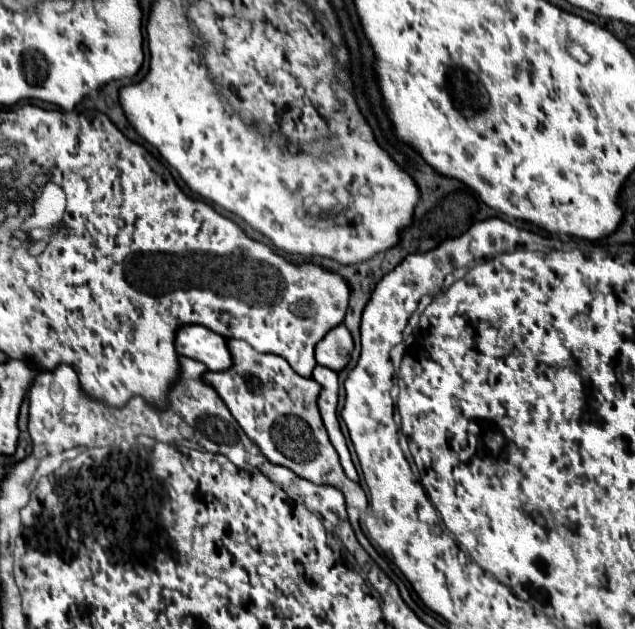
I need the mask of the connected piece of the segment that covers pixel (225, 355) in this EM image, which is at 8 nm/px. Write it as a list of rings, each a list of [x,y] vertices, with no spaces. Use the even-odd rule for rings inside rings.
[[[186,325],[180,329],[180,337],[176,337],[176,349],[180,349],[180,355],[184,357],[204,363],[210,371],[226,371],[232,367],[232,355],[226,337],[200,325]]]

